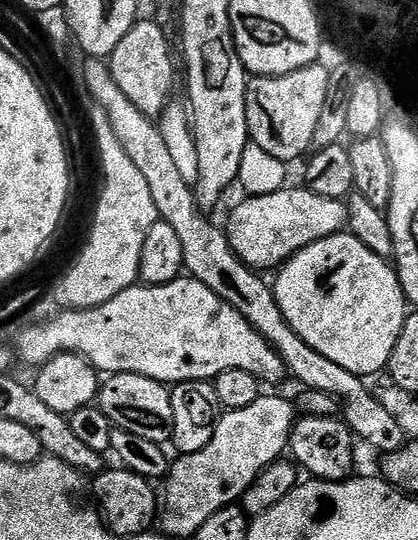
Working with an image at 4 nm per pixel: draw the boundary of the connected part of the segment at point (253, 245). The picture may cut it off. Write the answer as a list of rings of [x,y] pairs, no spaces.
[[[284,188],[269,196],[247,196],[227,218],[225,233],[231,251],[256,272],[274,271],[309,244],[340,233],[347,224],[347,203],[338,198],[317,196],[311,190]]]

